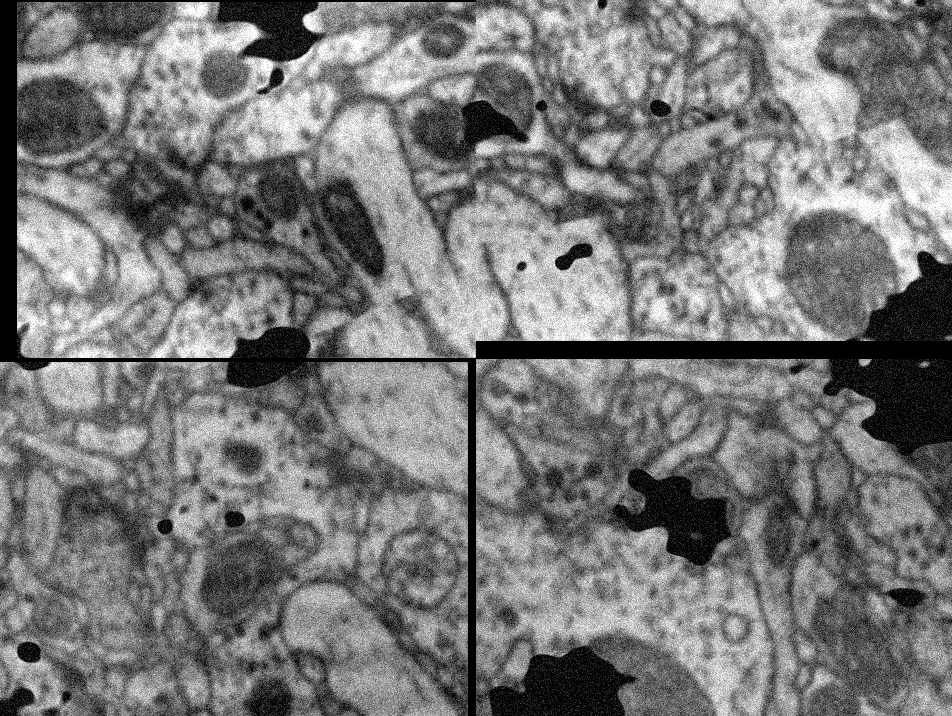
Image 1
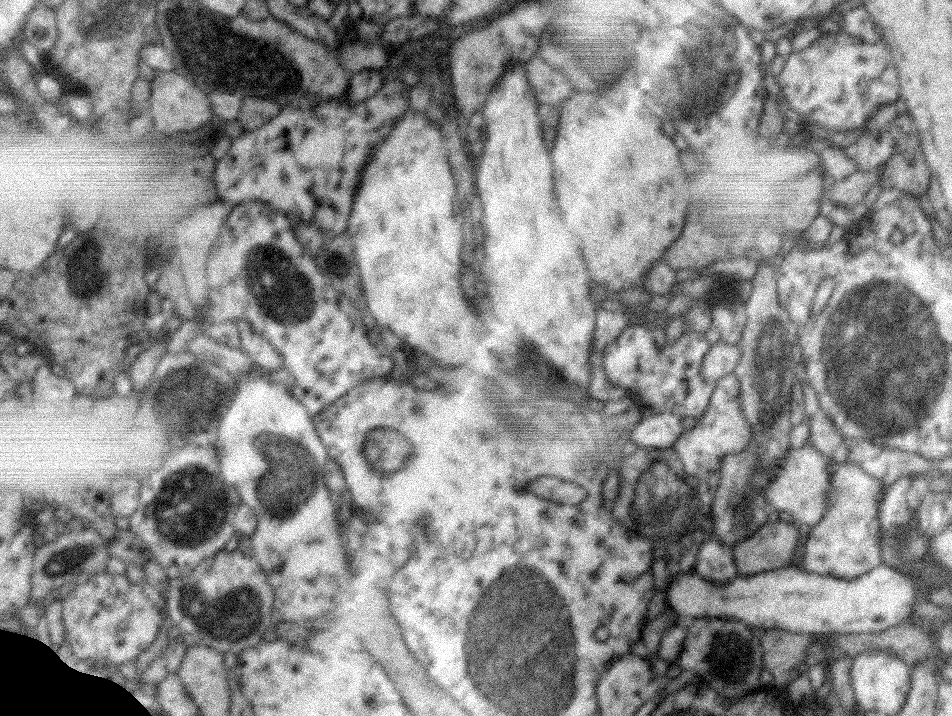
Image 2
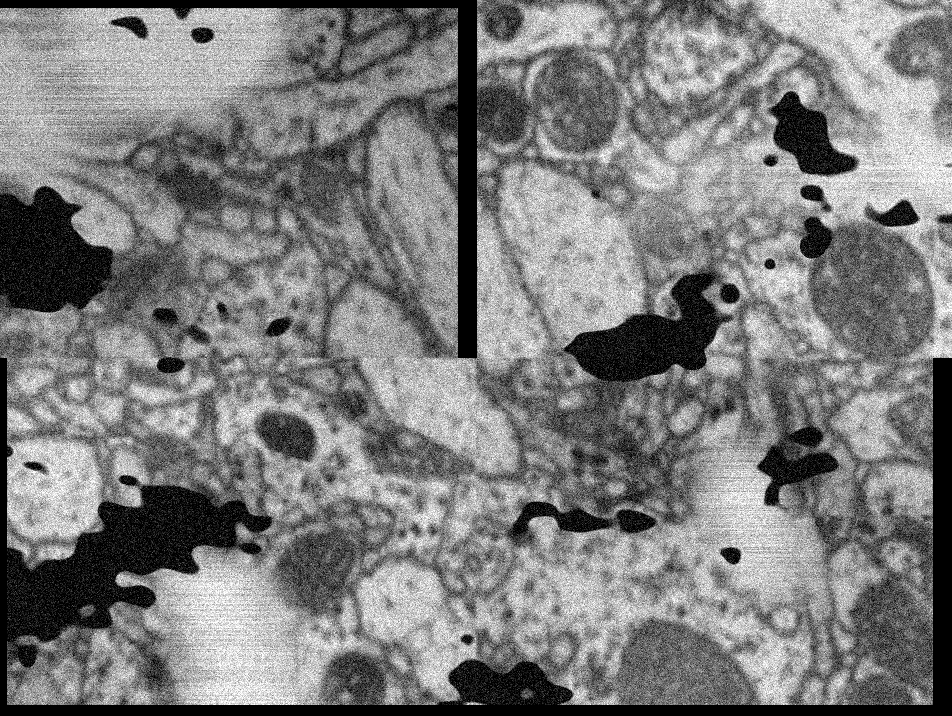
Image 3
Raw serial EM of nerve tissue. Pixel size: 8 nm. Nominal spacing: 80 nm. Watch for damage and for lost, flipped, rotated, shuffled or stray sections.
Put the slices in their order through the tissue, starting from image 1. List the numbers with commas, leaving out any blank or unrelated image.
1, 3, 2

